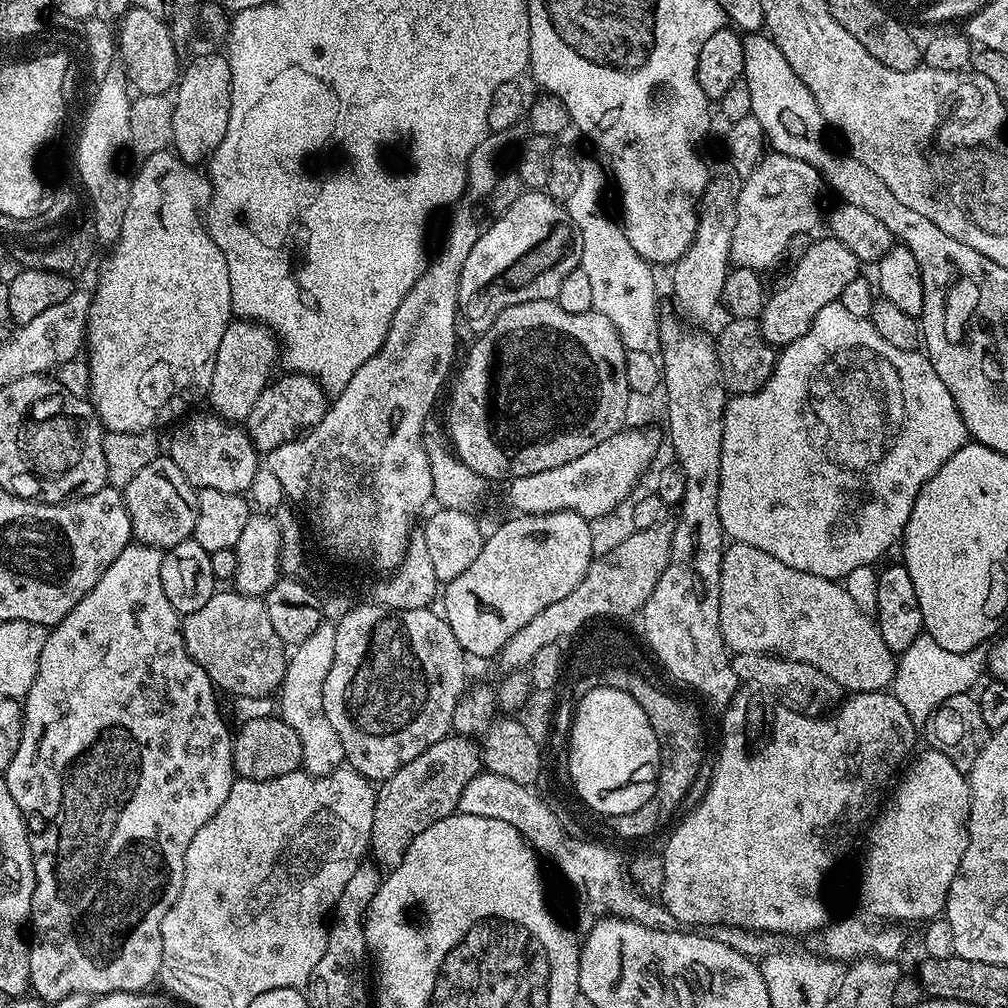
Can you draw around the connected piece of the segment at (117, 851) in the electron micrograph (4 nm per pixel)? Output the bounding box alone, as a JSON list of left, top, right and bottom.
[2,542,234,1002]

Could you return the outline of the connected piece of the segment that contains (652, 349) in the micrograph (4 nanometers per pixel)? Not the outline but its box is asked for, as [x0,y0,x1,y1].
[564,166,660,355]

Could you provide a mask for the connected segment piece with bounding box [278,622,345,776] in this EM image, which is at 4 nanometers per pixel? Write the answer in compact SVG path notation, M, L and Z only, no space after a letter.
M325 622L310 634L310 638L306 638L306 642L295 645L288 656L284 680L278 689L278 715L298 734L304 759L302 768L312 776L325 776L345 763L342 738L338 738L322 706L322 686L326 686L330 662L334 662L335 637L335 623Z

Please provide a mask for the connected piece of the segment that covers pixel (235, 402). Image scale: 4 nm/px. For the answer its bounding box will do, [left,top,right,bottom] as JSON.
[207,319,278,421]

